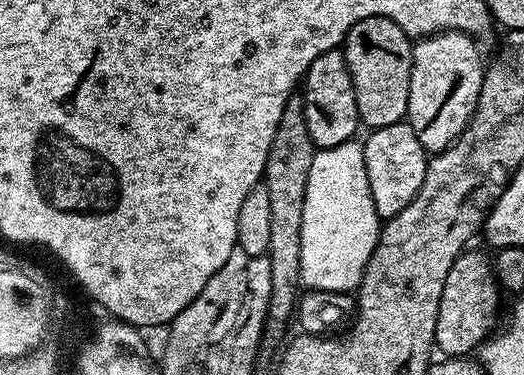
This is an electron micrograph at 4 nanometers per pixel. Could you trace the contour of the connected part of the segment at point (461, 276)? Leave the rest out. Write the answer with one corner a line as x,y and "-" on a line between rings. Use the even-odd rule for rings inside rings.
464,251
449,269
441,304
438,305
435,345
446,358
464,358
476,352
494,332
499,313
501,288
495,279
494,266
479,253

